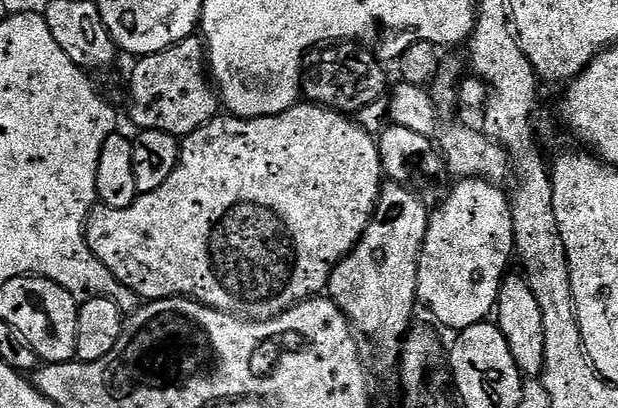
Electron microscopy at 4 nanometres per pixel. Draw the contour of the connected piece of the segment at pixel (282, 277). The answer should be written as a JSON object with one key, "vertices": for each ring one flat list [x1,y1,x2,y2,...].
{"vertices":[[297,103,289,111,281,111,272,117,232,117,230,115,217,115,209,124,201,126,197,131,193,131,189,136,182,138,177,167,173,167,173,175,169,175,169,179,165,179,165,183,161,183,161,187,157,187,148,193,140,193,135,198,135,201,124,209,111,209,108,205,102,203,96,204,95,208,91,210,91,214,87,217,87,224,85,226,87,230,87,246,93,251,93,255,97,255,97,259,101,259,101,263,105,263,108,271,121,284,129,287,129,291,133,291,136,298,142,299,144,302,160,301,166,297,189,297,192,301,200,301,203,305,213,307,222,313,233,313,236,317,253,321,264,321,270,317,277,316,279,313,283,313,286,309,290,309,298,301,306,301,316,295,322,294,326,290,327,280,331,277,332,269,358,243,361,235,365,231,365,227,371,221,371,216,375,213,375,204,379,198,379,191,384,181,385,178,383,176,383,168,381,167,381,159,378,155,376,138,370,133,366,133,355,119,336,109,330,109,323,105]]}

